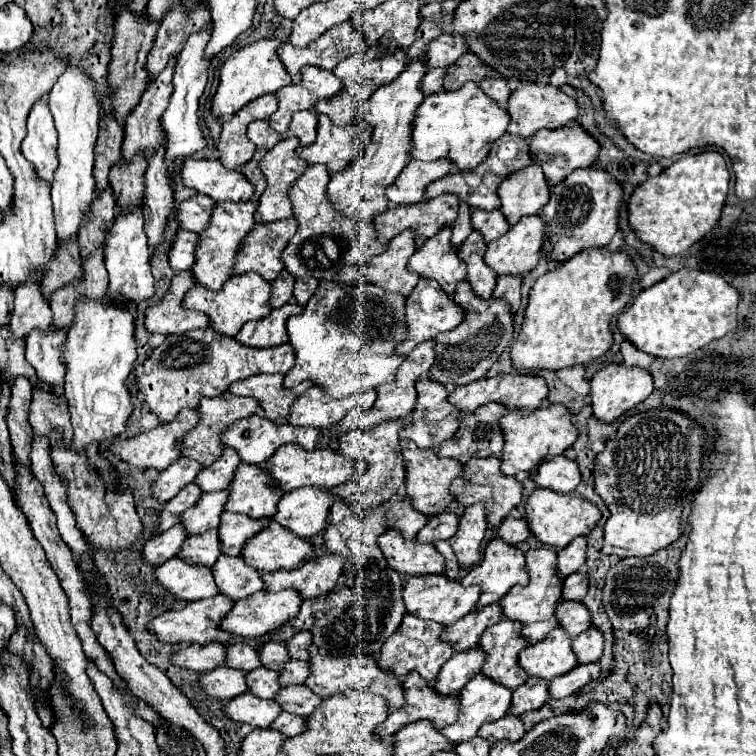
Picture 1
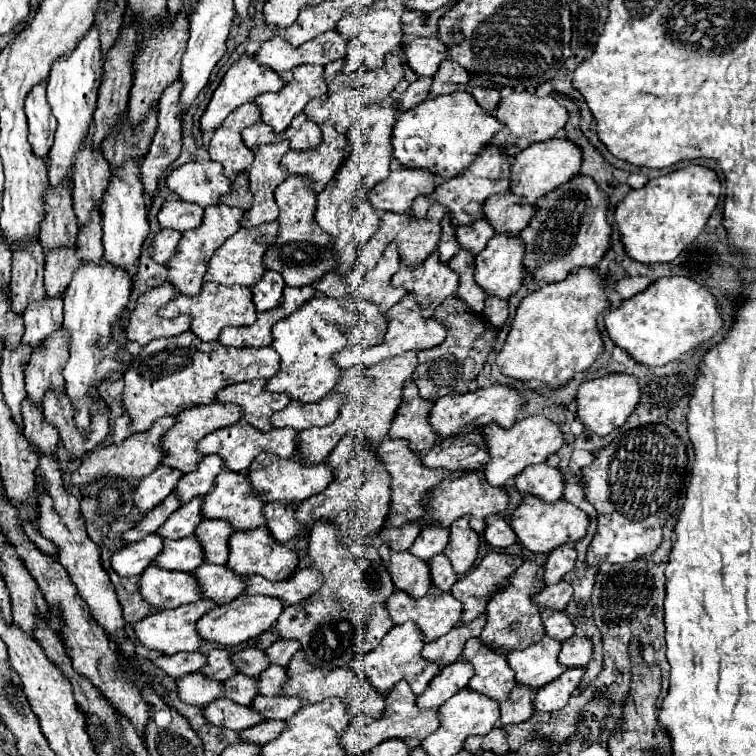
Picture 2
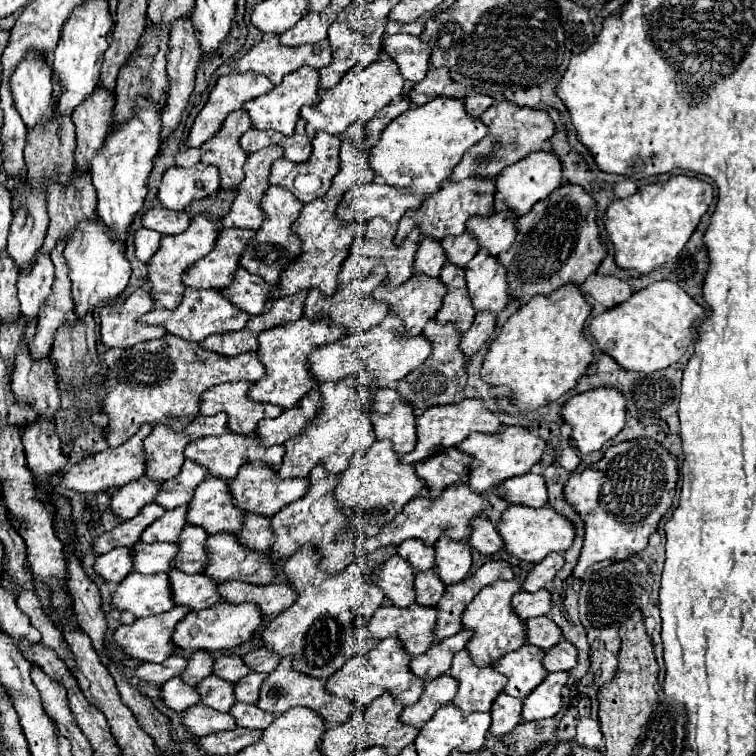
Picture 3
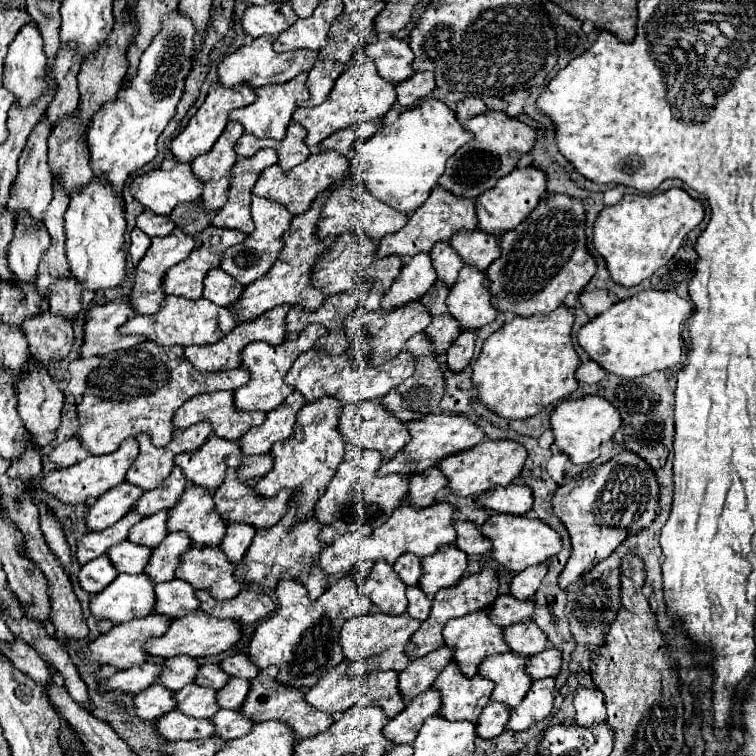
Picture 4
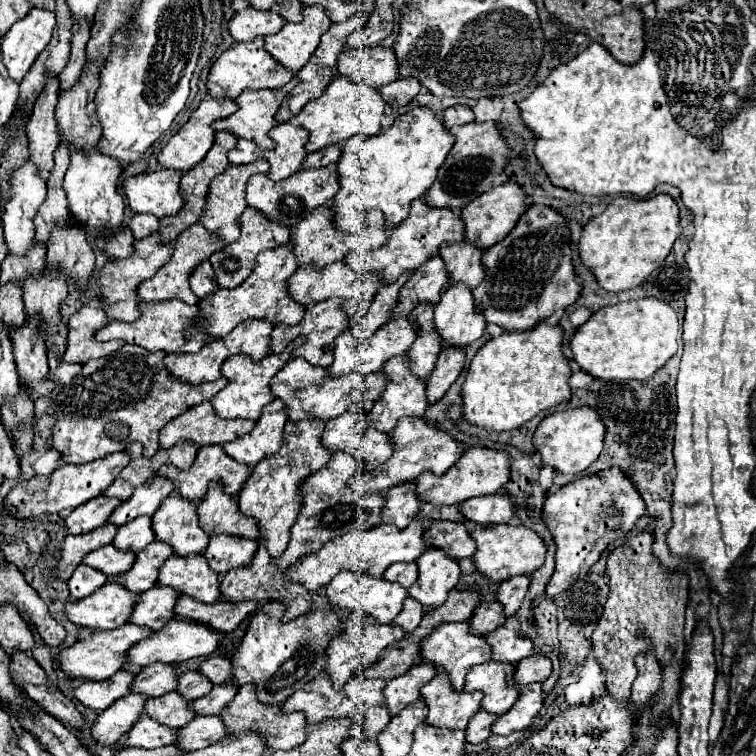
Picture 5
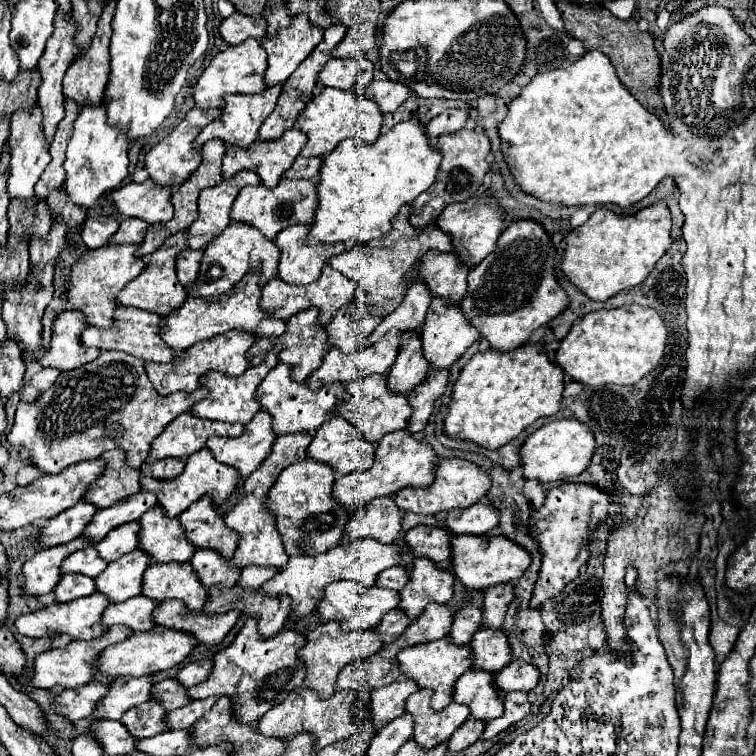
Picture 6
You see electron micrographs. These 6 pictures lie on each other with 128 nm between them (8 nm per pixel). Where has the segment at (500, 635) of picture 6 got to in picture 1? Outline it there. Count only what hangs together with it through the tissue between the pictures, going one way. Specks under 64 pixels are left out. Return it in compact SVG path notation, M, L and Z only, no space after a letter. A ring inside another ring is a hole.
M564 600L558 604L558 620L560 626L564 626L564 630L576 638L578 634L582 634L584 630L588 630L592 626L592 612L588 612L588 606L576 600Z

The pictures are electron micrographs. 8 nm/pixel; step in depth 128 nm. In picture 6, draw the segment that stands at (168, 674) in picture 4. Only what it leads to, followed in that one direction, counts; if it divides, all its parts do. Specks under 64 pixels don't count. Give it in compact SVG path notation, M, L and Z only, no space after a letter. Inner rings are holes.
M120 676L110 684L108 696L98 704L92 718L120 720L126 710L152 700L152 676Z

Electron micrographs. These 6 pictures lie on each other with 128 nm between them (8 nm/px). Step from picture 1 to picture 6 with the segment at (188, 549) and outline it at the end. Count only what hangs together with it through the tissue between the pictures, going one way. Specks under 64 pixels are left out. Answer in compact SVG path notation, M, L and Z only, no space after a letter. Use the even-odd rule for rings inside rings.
M84 548L78 552L72 552L64 562L62 562L62 572L78 572L78 574L86 574L90 578L96 578L100 572L104 572L104 568L108 566L108 562L104 562L96 548Z

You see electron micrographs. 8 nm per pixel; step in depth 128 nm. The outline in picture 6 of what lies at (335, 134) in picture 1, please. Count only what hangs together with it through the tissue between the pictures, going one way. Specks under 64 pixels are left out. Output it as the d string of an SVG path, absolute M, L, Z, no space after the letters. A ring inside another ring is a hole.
M282 178L276 188L264 188L264 184L244 188L234 206L232 220L252 224L266 238L276 238L276 234L292 224L310 224L312 216L316 216L316 182L314 180L290 180Z

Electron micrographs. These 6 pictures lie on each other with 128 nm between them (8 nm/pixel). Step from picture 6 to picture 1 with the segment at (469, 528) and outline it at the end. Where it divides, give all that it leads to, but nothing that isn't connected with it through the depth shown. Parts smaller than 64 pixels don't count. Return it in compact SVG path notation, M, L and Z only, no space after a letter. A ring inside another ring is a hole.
M554 456L542 462L532 476L540 488L552 488L556 492L574 492L582 482L578 464L566 456Z

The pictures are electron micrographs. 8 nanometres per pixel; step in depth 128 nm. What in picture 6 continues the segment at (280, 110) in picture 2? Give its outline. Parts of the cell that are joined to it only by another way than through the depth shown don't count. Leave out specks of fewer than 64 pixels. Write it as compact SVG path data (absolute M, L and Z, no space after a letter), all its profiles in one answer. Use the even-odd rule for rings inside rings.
M276 84L260 94L228 94L224 96L226 104L224 104L224 110L222 110L222 116L214 122L210 122L196 138L196 148L200 148L206 140L210 138L222 138L226 144L236 144L236 146L242 146L242 148L248 148L254 140L256 140L256 132L260 130L260 124L264 124L264 120L268 118L268 114L274 110L276 106L276 100L282 92L282 84Z

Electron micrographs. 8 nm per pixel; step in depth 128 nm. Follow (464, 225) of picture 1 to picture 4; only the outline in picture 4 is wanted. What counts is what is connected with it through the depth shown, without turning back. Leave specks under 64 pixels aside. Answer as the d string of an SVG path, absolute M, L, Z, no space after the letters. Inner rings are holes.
M422 252L420 256L412 256L412 260L404 260L402 274L392 284L392 288L382 298L382 308L398 308L406 302L418 300L426 294L426 290L436 282L436 272L432 272L432 258L428 252Z

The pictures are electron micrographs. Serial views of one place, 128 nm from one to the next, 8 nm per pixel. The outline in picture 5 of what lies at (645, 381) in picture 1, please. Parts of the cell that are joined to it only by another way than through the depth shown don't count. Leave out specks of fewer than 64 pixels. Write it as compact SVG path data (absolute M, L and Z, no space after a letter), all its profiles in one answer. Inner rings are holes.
M572 408L548 414L534 432L534 446L544 466L552 466L562 474L580 474L592 466L604 446L604 422L592 408Z

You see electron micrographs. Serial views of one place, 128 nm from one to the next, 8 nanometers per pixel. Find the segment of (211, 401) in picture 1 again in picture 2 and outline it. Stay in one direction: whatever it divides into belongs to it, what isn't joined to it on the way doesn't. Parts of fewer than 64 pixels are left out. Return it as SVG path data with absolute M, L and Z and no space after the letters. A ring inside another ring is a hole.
M212 402L212 404L202 404L202 406L194 406L194 408L188 408L184 412L178 414L178 422L168 430L168 434L162 438L162 448L166 452L164 456L164 462L162 464L168 464L172 468L178 468L182 472L194 472L196 470L196 464L200 464L202 456L198 452L198 442L218 430L218 428L224 428L224 426L230 426L230 424L236 424L240 422L242 418L242 408L238 404L224 404L224 402Z

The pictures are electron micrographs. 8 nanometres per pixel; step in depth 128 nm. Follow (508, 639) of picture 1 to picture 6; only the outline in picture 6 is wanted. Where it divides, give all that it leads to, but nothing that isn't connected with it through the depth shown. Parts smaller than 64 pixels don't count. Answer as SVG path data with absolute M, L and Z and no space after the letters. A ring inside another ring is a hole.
M422 688L406 700L406 712L414 714L416 718L414 740L424 748L446 742L456 732L456 728L468 720L468 708L464 708L464 704L452 702L444 710L434 710L430 708L430 698L432 692Z

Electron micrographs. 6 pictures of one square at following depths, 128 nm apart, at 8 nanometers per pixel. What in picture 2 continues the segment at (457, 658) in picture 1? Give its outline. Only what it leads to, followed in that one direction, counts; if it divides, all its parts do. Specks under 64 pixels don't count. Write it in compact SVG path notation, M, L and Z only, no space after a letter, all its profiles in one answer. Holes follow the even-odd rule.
M458 660L456 664L442 668L440 674L430 682L426 692L418 698L418 706L420 708L440 708L458 690L466 688L470 678L472 678L472 668L468 668L464 660Z

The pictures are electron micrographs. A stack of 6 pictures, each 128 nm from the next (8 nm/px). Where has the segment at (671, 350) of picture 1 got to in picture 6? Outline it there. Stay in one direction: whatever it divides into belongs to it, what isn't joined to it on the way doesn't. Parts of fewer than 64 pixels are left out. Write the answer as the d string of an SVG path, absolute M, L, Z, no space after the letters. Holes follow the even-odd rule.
M626 304L578 318L556 352L556 364L576 382L588 386L636 384L652 372L668 346L668 330L654 308Z

